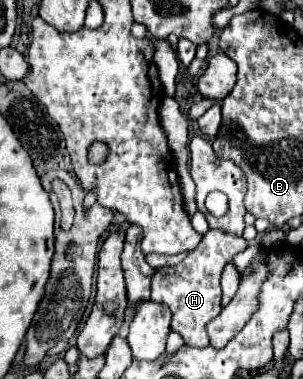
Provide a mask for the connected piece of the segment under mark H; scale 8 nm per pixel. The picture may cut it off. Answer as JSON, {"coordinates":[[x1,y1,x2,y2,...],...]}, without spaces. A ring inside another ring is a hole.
{"coordinates":[[210,229,202,237,202,243,182,263,174,267,162,267,154,273,150,299,170,307,172,329,182,335,186,345,194,345,194,347,210,345,206,325,222,311,222,289,220,289,222,269,228,261,232,261,236,253,240,253,246,247,248,243,242,237]]}

